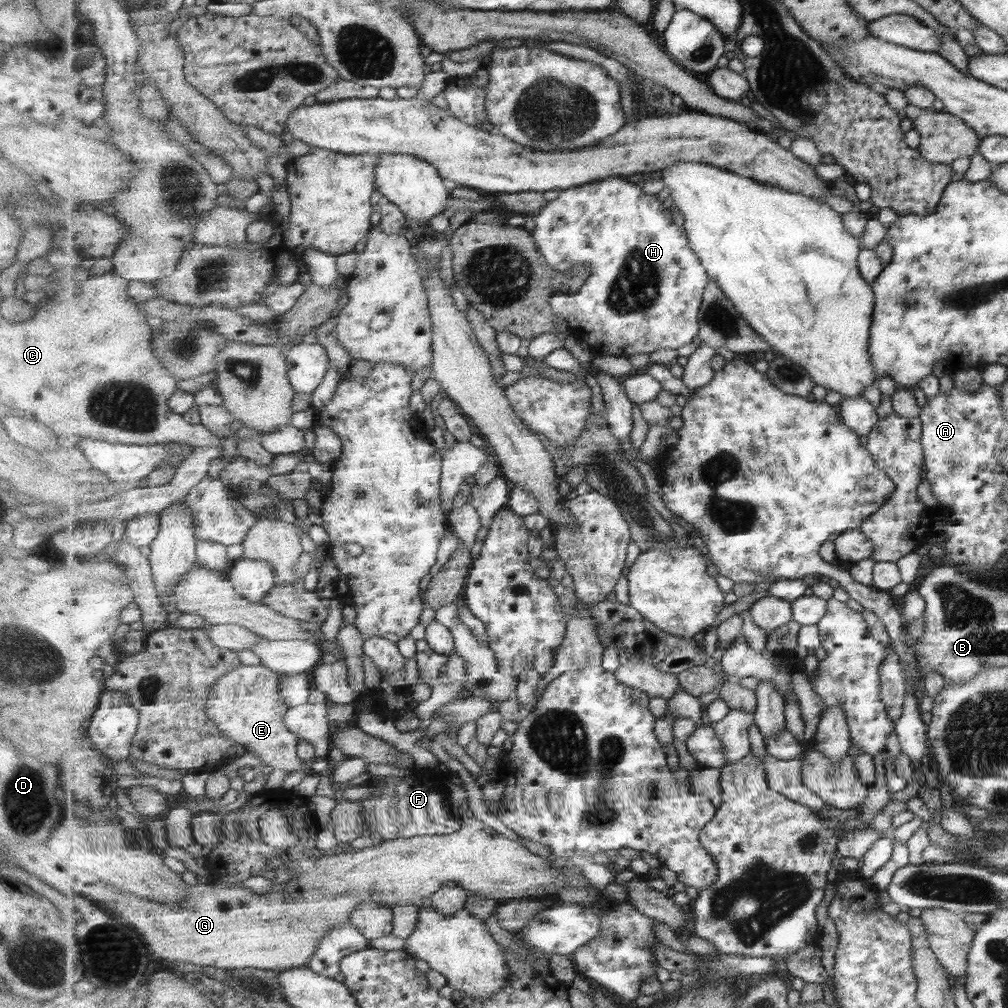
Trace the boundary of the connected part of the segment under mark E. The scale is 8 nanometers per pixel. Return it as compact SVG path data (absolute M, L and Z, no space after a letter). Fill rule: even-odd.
M241 665L231 672L225 673L210 688L209 698L206 700L207 717L217 723L217 728L232 738L237 745L244 746L252 754L256 754L261 764L277 770L288 770L290 773L305 771L305 760L298 755L301 738L289 730L285 724L285 714L290 709L285 697L280 693L280 674L265 665Z

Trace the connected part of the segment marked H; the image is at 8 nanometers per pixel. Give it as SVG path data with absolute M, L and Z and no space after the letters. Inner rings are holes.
M623 177L608 178L593 183L587 183L583 186L571 188L566 191L561 191L558 197L552 201L535 216L535 229L532 231L532 236L536 240L537 246L540 248L541 254L545 256L546 260L553 268L559 272L569 270L571 266L575 265L589 265L590 279L580 287L574 295L567 295L561 291L555 291L550 298L555 316L560 316L571 328L571 332L579 339L585 340L595 355L601 356L624 356L626 359L633 354L651 354L655 350L661 348L681 348L689 342L693 342L693 338L698 335L700 331L699 311L704 301L704 292L710 281L710 276L706 271L705 265L701 259L693 252L689 244L689 235L685 231L684 226L675 226L671 221L673 216L669 211L669 206L666 202L661 202L657 199L657 195L651 192L646 194L635 183L623 179Z

